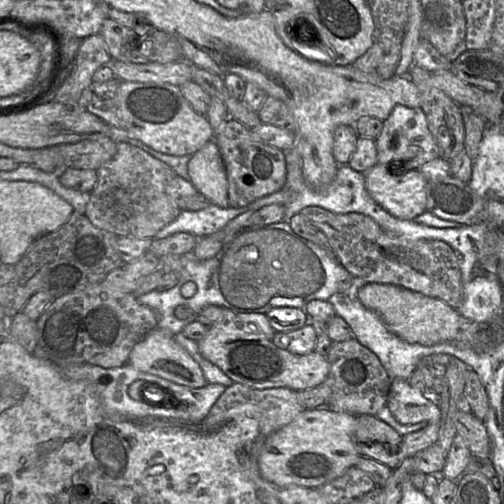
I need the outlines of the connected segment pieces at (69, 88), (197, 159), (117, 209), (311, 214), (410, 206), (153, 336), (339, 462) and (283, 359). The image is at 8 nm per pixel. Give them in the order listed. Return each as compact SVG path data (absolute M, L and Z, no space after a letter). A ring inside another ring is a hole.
M101 34L82 40L77 56L71 63L71 71L59 82L53 100L73 108L87 109L94 74L99 68L110 65L111 61L112 57Z
M213 140L192 155L187 168L190 182L197 191L211 204L221 208L229 207L225 165Z
M117 143L115 156L97 170L97 184L90 193L85 216L97 228L111 232L118 237L154 239L157 233L174 221L180 209L170 201L166 189L176 175L173 169L144 150L128 143Z
M308 206L301 215L320 229L329 241L335 258L354 277L368 283L392 284L444 301L458 309L463 300L462 274L457 255L441 240L409 240L383 230L371 217L361 213L336 214L318 206Z
M377 163L365 173L366 189L393 216L414 220L427 211L428 179L419 170L393 174L389 164Z
M154 329L132 349L128 363L139 371L158 376L178 385L202 388L207 381L198 363L174 339L174 335L164 329Z
M305 409L291 423L274 431L268 437L258 458L260 476L265 481L278 486L307 488L319 488L342 476L355 465L359 456L353 441L357 416L346 412L334 412L329 409Z
M227 308L223 309L220 319L208 327L205 336L197 343L201 355L218 366L233 382L256 389L311 389L323 383L330 371L325 356L315 350L297 355L281 349L253 328L241 324L235 312Z

